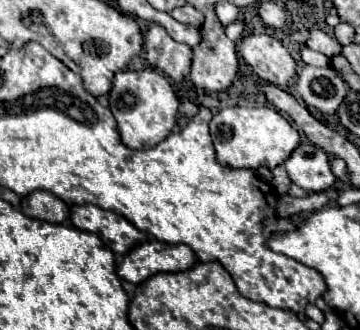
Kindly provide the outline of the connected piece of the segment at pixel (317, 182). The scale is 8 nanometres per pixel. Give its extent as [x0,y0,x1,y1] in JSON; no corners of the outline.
[283,142,335,192]

